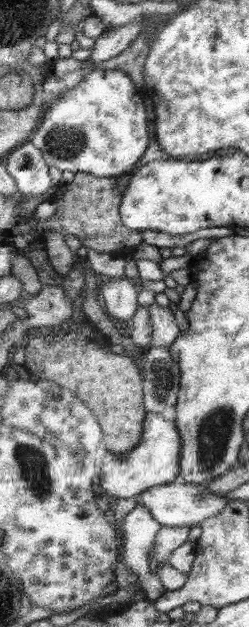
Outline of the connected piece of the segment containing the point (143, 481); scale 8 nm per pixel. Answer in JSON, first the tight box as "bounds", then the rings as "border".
{"bounds":[99,412,181,499],"border":[[[158,412],[146,413],[142,442],[125,455],[106,453],[100,456],[99,486],[102,492],[114,499],[128,499],[147,489],[168,485],[178,480],[181,473],[181,435],[171,419],[162,419]]]}

